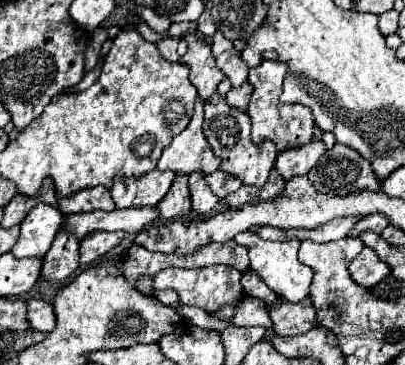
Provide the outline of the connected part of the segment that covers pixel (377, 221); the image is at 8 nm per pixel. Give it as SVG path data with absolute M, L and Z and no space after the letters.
M373 213L373 215L361 219L361 221L357 223L357 227L351 231L351 235L357 237L359 231L367 231L367 229L371 229L371 231L375 231L375 233L381 233L387 225L389 225L389 221L387 221L381 213Z

